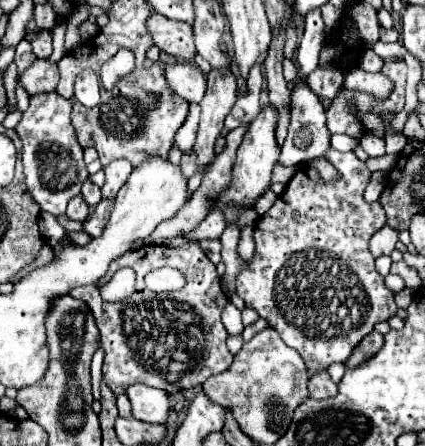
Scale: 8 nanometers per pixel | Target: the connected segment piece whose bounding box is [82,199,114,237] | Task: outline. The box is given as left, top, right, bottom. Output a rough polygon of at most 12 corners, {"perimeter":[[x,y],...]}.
{"perimeter":[[102,199],[92,217],[82,223],[84,233],[98,237],[114,203]]}

